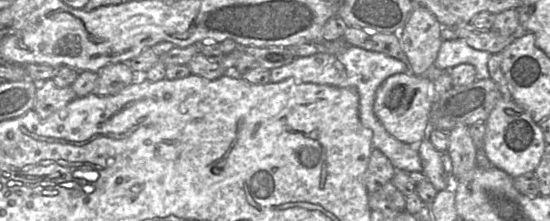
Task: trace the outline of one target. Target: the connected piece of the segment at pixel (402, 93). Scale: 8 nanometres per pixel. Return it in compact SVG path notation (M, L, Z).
M410 72L388 77L377 89L374 113L387 132L409 145L417 145L428 138L430 112L434 103L434 88L430 76Z

